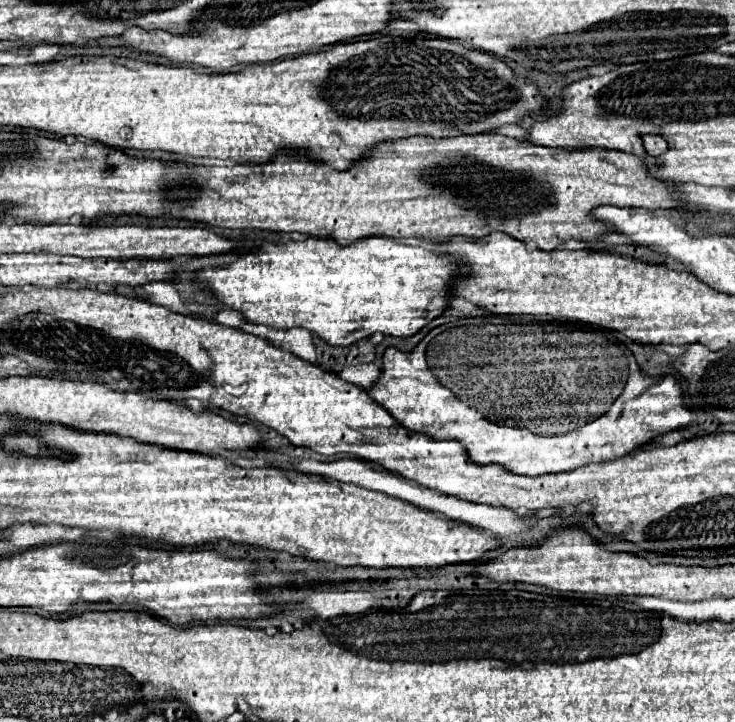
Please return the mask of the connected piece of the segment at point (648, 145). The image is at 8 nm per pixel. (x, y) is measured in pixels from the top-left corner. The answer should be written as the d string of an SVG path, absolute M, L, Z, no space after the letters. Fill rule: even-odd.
M646 134L643 136L643 146L644 146L644 149L645 149L645 153L650 156L650 157L653 157L653 158L657 158L657 157L654 157L654 156L651 156L650 153L656 149L659 149L659 150L668 150L668 144L667 142L665 141L665 139L663 139L663 137L661 137L661 135L653 135L653 134Z

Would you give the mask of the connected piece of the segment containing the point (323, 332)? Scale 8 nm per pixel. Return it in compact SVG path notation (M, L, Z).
M307 237L305 241L287 241L287 243L271 243L271 241L263 241L259 243L257 247L241 253L233 263L229 265L221 265L221 267L205 267L205 269L199 269L195 271L195 283L197 287L201 289L207 289L215 295L215 299L225 305L225 307L231 307L231 309L237 309L243 319L247 323L253 323L253 325L265 325L269 329L291 329L291 327L303 327L307 331L311 331L313 335L321 337L323 341L327 341L329 345L351 345L359 339L365 339L373 333L385 333L385 335L395 335L395 337L411 337L415 335L421 327L425 327L433 317L441 315L447 307L447 289L449 289L449 281L451 281L451 273L455 273L455 265L451 265L451 261L437 253L435 247L431 245L401 245L401 243L395 243L395 241L389 241L385 237L363 237L363 239L357 239L353 241L351 245L339 245L335 239L329 239L329 237Z

